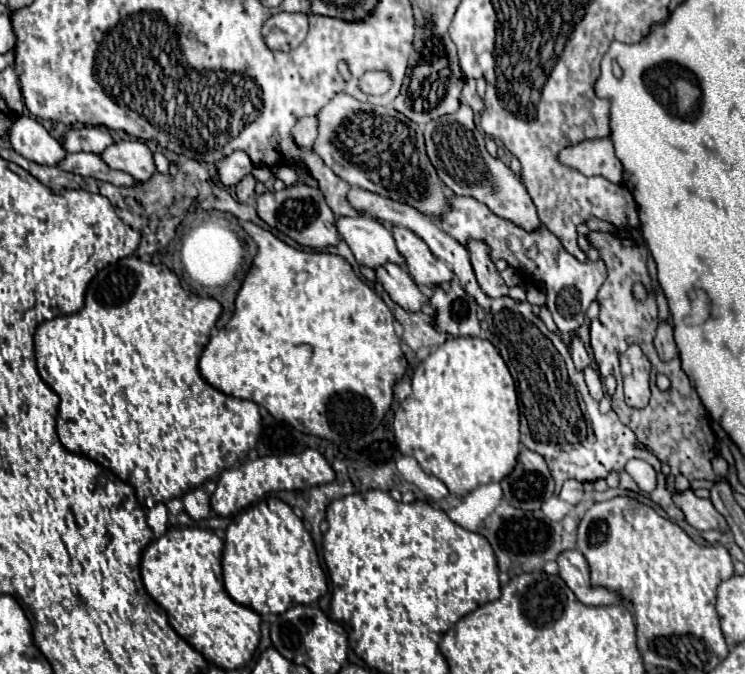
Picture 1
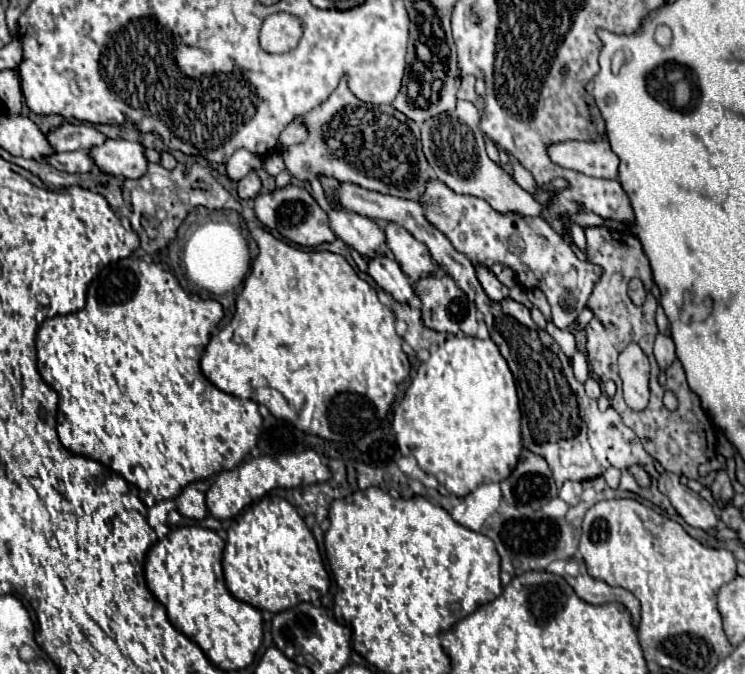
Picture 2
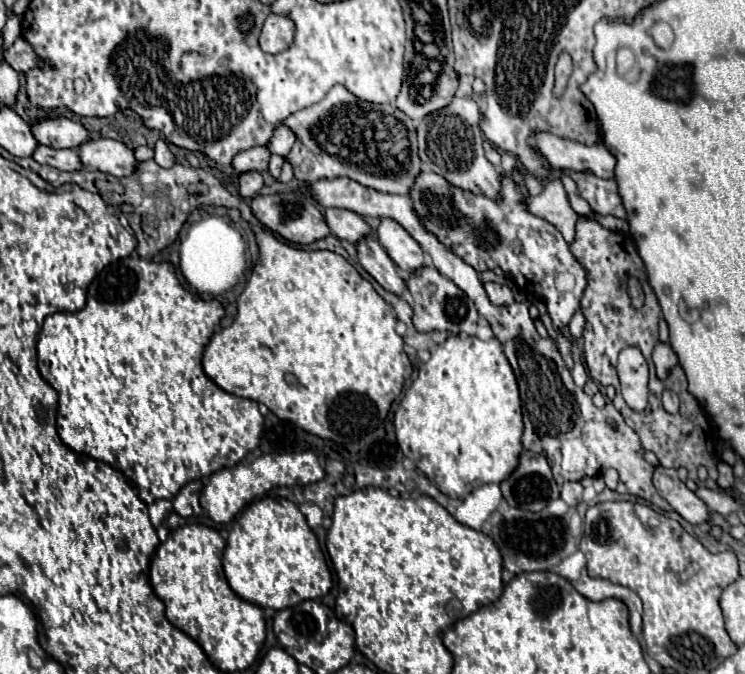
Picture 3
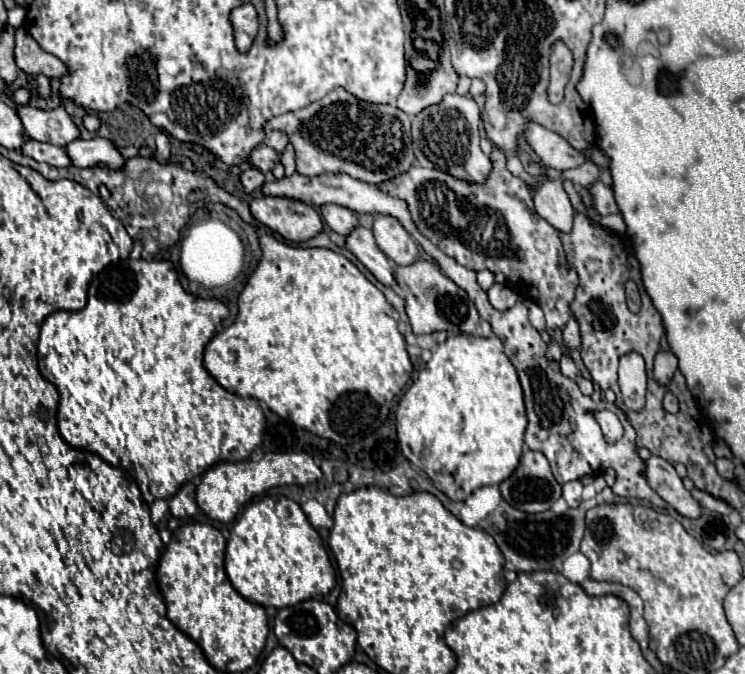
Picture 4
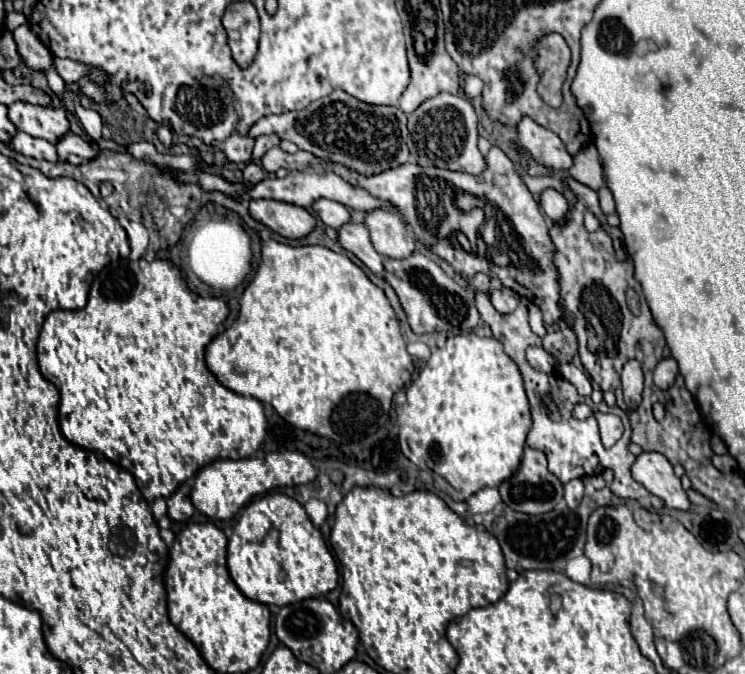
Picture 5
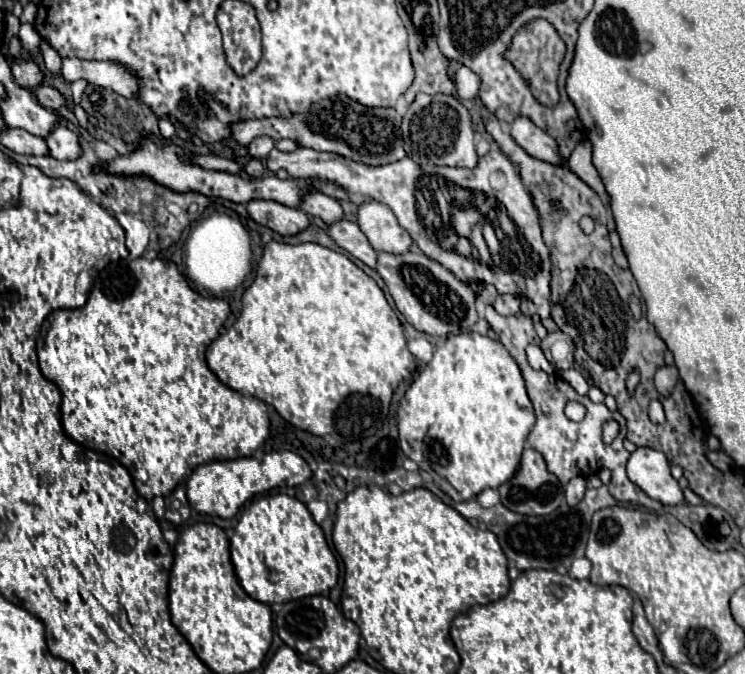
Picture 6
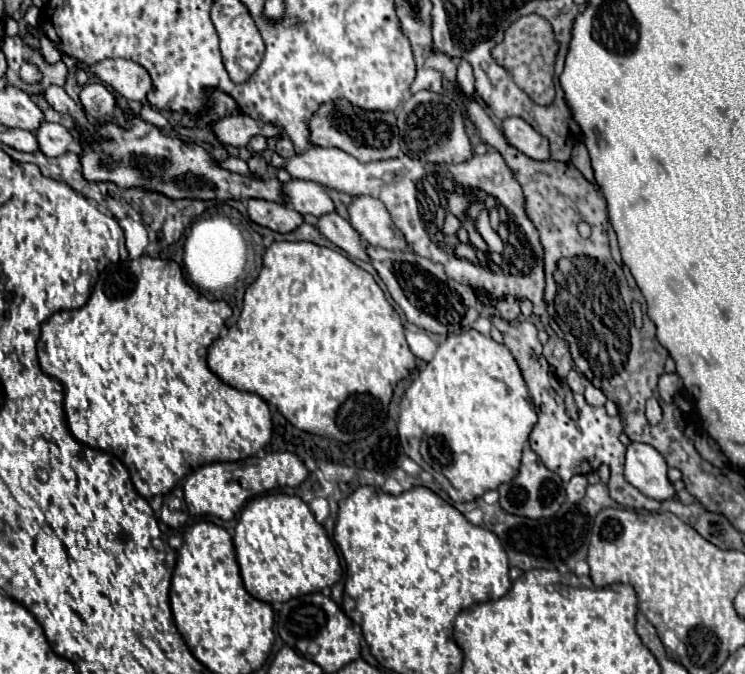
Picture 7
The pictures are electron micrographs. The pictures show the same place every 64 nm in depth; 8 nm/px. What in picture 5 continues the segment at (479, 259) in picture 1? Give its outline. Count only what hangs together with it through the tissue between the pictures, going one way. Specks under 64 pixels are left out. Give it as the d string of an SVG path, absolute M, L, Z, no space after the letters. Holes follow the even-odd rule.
M500 288L500 290L492 292L490 302L492 302L492 306L494 306L500 314L510 314L510 312L516 310L520 298L518 298L512 290L504 290L504 288Z

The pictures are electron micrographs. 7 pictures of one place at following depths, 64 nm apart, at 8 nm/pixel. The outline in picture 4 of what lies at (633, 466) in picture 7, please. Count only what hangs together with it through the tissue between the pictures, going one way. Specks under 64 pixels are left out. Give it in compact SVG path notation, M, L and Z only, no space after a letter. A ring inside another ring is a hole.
M650 456L644 460L644 470L642 470L648 486L668 502L676 512L680 512L686 518L696 518L700 514L700 504L690 496L690 492L682 486L680 476L676 474L674 466L668 464L660 456Z

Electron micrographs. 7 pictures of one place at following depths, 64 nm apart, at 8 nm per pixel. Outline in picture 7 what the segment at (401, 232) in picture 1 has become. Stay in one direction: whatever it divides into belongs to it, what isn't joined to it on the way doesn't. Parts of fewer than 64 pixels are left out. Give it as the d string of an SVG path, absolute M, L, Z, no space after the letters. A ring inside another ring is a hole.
M354 196L348 206L348 222L372 246L386 250L404 250L406 242L396 230L386 206L372 196Z

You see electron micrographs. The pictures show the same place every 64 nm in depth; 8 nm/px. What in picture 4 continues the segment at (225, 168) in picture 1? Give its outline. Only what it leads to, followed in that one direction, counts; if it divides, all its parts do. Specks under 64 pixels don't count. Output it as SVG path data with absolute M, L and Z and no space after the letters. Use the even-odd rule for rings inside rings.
M260 144L260 146L256 146L256 148L252 150L252 154L250 154L248 160L250 160L250 164L254 164L258 170L268 172L268 170L272 170L272 168L276 166L276 162L280 162L280 158L282 158L282 154L280 154L278 150L272 150L272 148Z

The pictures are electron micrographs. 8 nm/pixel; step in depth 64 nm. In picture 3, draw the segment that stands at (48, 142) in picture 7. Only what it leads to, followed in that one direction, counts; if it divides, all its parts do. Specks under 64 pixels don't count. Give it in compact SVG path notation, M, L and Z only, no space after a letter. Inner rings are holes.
M110 138L86 140L84 144L78 146L78 156L86 170L94 168L112 176L132 174L138 164L132 148Z

